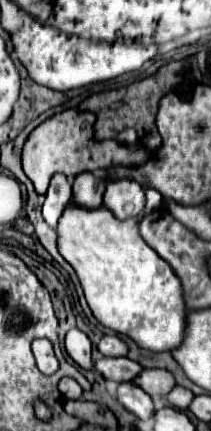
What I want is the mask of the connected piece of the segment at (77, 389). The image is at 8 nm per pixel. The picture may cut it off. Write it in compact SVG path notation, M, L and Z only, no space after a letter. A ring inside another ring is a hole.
M61 378L59 390L61 390L61 394L63 394L65 398L71 398L71 400L79 400L81 394L83 394L81 386L79 386L77 380L73 380L73 378Z

